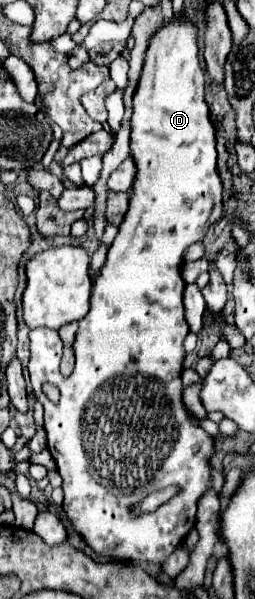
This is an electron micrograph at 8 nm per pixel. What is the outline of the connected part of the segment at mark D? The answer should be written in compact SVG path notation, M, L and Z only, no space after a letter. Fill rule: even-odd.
M184 18L174 20L164 24L154 38L150 40L148 52L146 52L146 62L144 62L144 70L138 82L138 88L134 92L134 114L132 114L132 134L130 134L130 154L132 160L136 164L136 178L132 184L132 194L130 194L130 206L128 212L124 216L124 222L118 226L118 234L108 250L108 258L106 264L102 266L96 284L92 288L92 296L90 296L90 310L88 314L80 320L80 328L74 336L72 342L72 350L74 350L74 358L76 358L76 366L74 372L64 378L58 370L60 360L62 360L62 350L64 344L58 336L58 332L54 330L44 330L44 328L36 328L30 332L30 362L28 362L28 372L30 372L30 382L34 388L34 396L36 400L42 402L44 406L44 430L48 434L48 450L52 452L58 472L64 480L62 490L64 490L64 512L70 520L70 524L74 526L74 530L84 538L84 542L100 556L112 556L120 562L124 560L144 560L144 562L154 562L154 564L164 564L168 560L168 556L184 542L184 538L188 536L188 532L194 528L196 524L196 504L198 498L204 494L204 490L210 488L210 456L214 452L214 444L212 444L212 436L206 434L196 422L192 422L186 414L186 406L182 402L182 364L184 364L184 348L182 342L186 338L188 324L184 318L184 306L182 306L182 296L184 296L184 288L186 282L182 278L182 264L184 264L184 252L190 244L200 242L204 238L204 234L208 232L208 228L212 224L216 224L222 218L222 180L216 168L216 128L210 120L210 112L208 106L204 102L204 72L200 68L198 62L198 44L196 44L196 34L198 30L186 22ZM50 382L56 384L60 388L60 400L54 404L50 402L44 394L42 394L42 384ZM166 486L180 486L182 492L172 498L170 502L162 504L158 510L146 514L146 512L134 512L134 506L140 504L150 492L166 488Z

